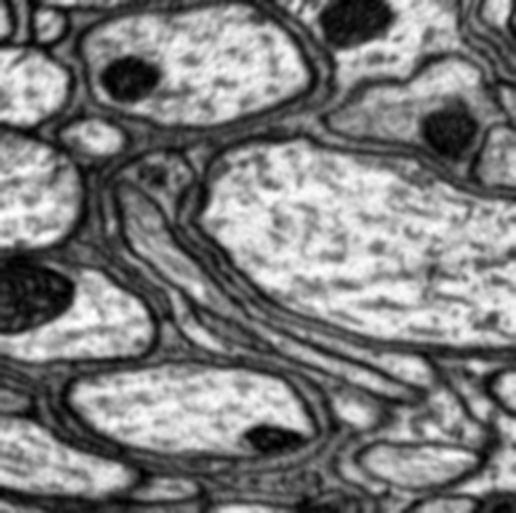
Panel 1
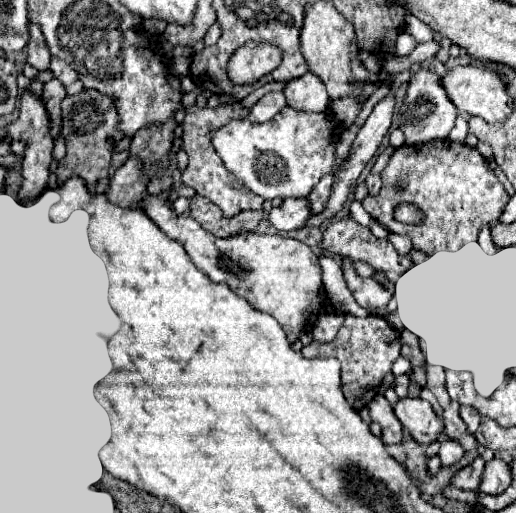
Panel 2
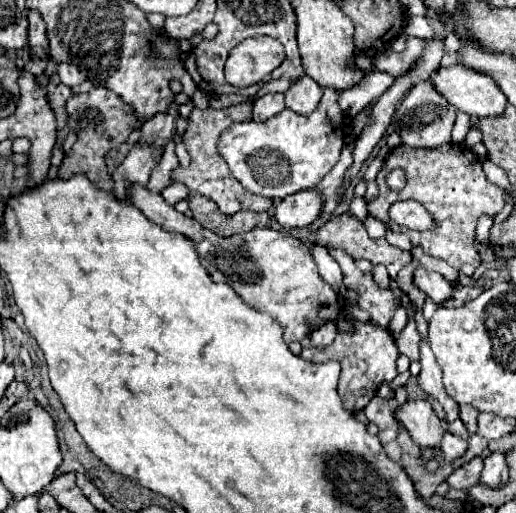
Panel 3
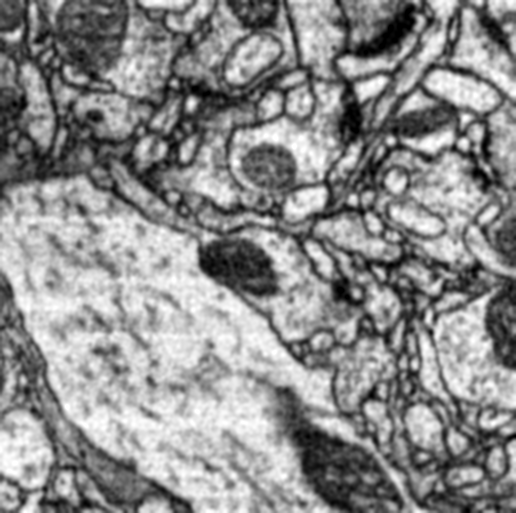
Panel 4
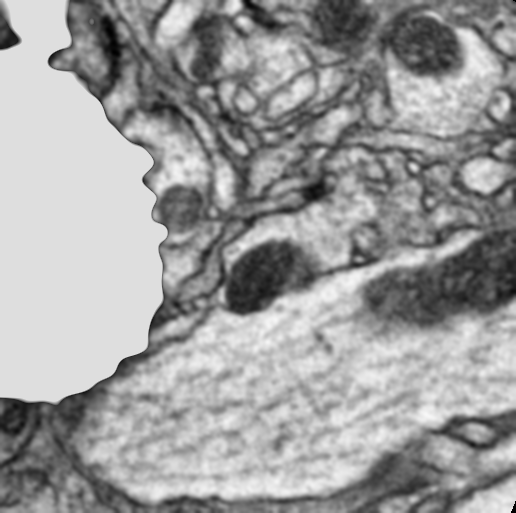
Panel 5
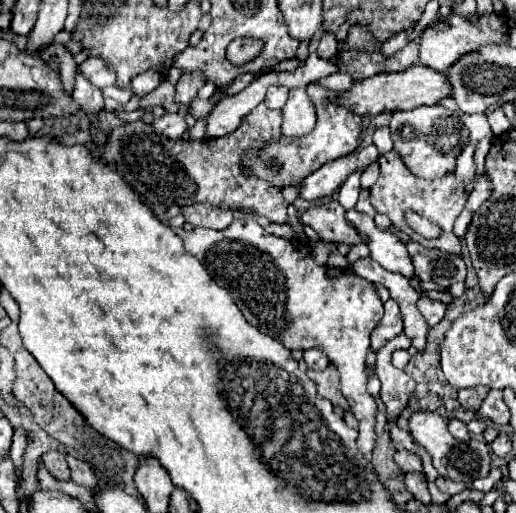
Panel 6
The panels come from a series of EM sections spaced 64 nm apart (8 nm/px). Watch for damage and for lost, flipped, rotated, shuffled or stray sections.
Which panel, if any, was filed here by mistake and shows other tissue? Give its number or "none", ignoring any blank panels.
1

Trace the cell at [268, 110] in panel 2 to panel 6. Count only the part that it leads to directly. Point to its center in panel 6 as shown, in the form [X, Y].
[275, 99]

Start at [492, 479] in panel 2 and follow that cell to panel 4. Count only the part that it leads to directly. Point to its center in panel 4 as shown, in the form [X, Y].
[496, 463]

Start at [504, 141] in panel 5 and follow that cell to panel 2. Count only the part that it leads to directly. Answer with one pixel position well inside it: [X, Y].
[450, 453]

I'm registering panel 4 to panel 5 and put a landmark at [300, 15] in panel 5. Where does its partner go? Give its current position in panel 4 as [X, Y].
[496, 196]

